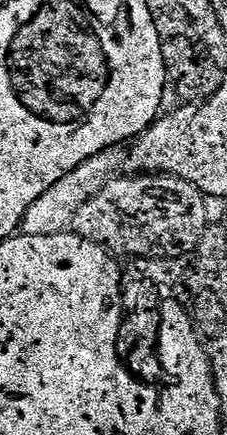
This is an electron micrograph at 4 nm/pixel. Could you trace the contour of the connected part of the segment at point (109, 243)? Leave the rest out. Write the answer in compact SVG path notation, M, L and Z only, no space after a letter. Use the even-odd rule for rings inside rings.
M132 176L136 178L116 178L105 181L101 190L78 212L72 220L71 233L97 242L105 250L113 255L133 254L143 260L159 260L161 258L183 259L196 249L196 245L202 240L204 231L210 225L208 219L208 206L206 196L194 184L190 184L181 178L171 176Z

